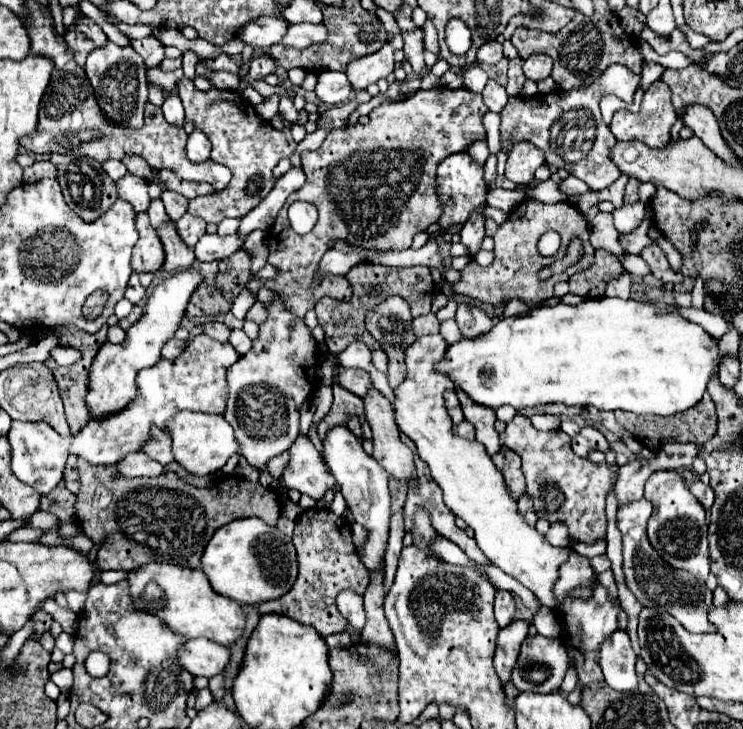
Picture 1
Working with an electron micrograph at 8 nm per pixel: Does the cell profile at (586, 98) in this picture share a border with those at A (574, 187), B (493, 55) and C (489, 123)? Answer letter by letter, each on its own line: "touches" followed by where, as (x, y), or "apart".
A: touches (581, 180)
B: apart
C: touches (499, 131)

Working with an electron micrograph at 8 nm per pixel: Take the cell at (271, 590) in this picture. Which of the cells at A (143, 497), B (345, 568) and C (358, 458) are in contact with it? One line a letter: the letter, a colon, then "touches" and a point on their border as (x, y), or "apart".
A: touches (230, 522)
B: touches (294, 580)
C: apart

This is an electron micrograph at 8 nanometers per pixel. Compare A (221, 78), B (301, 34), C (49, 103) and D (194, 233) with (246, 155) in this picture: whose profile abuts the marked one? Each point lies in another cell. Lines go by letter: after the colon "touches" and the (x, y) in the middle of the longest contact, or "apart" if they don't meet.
A: touches (224, 89)
B: apart
C: touches (226, 167)
D: touches (197, 216)

